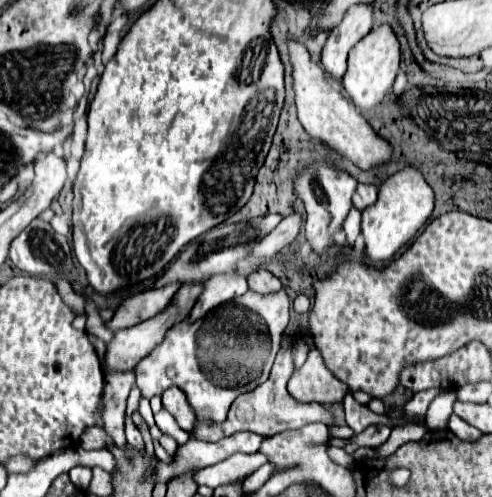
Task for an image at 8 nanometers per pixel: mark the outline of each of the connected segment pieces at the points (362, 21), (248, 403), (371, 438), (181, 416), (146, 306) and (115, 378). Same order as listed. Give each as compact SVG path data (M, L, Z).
M370 4L352 6L346 12L344 22L340 22L332 30L328 42L326 42L324 50L322 50L322 66L324 66L324 72L330 78L334 78L334 80L342 80L344 78L348 52L370 30L372 30L372 6Z
M290 350L278 352L276 362L274 362L272 372L270 372L270 378L264 384L260 384L258 388L254 388L252 392L242 394L240 398L236 398L230 412L228 412L228 418L222 424L214 424L214 426L198 424L196 434L204 434L206 442L218 442L220 438L232 436L240 430L254 430L260 436L272 436L272 434L278 434L278 432L284 432L284 430L300 428L308 422L324 422L328 426L334 424L334 414L328 408L324 408L322 404L302 404L302 402L296 402L288 394L286 382L288 382L292 372L294 372L294 364L292 364Z
M372 424L372 426L368 426L362 434L352 436L352 438L348 440L348 444L344 446L344 450L346 450L346 454L352 456L352 454L354 454L358 448L362 448L362 446L370 446L370 448L374 448L374 446L386 442L386 438L390 436L390 432L392 432L392 426Z
M172 386L172 388L168 388L164 394L162 394L162 404L164 404L164 408L174 416L174 420L178 422L178 426L182 428L182 430L186 430L186 432L192 432L192 428L194 428L194 412L192 412L192 408L188 406L188 400L186 400L186 396L184 396L184 392L180 390L180 388L176 388L176 386Z
M172 282L164 288L146 290L146 292L126 298L124 304L116 310L114 318L106 326L116 332L120 328L130 328L134 324L140 324L140 322L152 318L154 314L162 312L170 304L170 300L174 298L174 294L178 292L180 286L182 286L180 282Z
M108 372L104 384L104 430L118 444L125 447L124 414L130 388L134 386L134 372Z

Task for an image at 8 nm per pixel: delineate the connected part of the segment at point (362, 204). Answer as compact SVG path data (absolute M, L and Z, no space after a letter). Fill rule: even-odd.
M360 184L356 194L354 194L354 206L362 212L364 208L372 206L376 202L376 194L378 194L378 188L376 186L364 186Z

